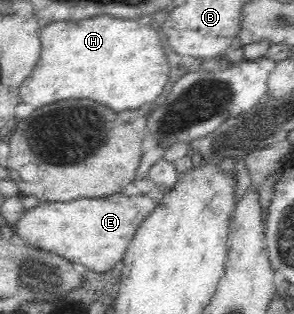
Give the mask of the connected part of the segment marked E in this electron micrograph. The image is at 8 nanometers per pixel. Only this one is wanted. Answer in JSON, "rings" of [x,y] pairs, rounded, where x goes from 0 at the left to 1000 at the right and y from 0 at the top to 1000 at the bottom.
{"rings":[[[395,615],[357,631],[269,631],[241,643],[146,643],[126,662],[88,669],[68,691],[58,720],[65,768],[109,787],[156,796],[194,809],[241,834],[282,844],[296,866],[333,873],[367,869],[391,857],[398,838],[418,828],[432,787],[486,713],[486,697],[500,694],[534,656],[548,650],[541,627],[510,621],[473,621],[432,627],[415,615]]]}

